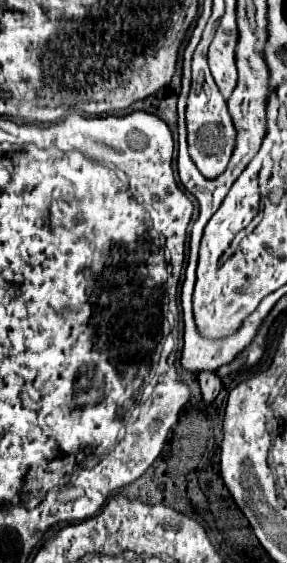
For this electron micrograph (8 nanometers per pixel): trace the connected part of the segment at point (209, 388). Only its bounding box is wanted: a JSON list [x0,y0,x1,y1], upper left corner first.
[198,371,220,403]

